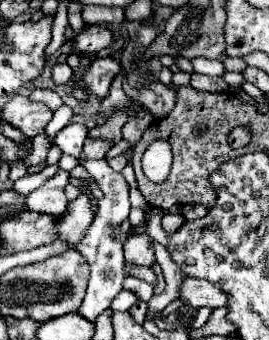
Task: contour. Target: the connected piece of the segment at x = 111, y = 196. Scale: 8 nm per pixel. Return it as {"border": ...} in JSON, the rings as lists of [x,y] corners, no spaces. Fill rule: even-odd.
{"border":[[[85,160],[81,166],[89,172],[89,176],[95,180],[99,190],[103,192],[103,198],[99,198],[99,212],[91,224],[91,230],[87,230],[87,236],[77,244],[77,250],[85,256],[89,262],[89,284],[85,298],[79,306],[79,314],[87,318],[89,322],[95,322],[95,318],[109,308],[111,300],[121,292],[123,278],[125,278],[125,264],[123,264],[123,244],[113,238],[115,230],[121,228],[123,220],[129,216],[129,184],[119,172],[113,172],[107,162],[101,160]]]}

